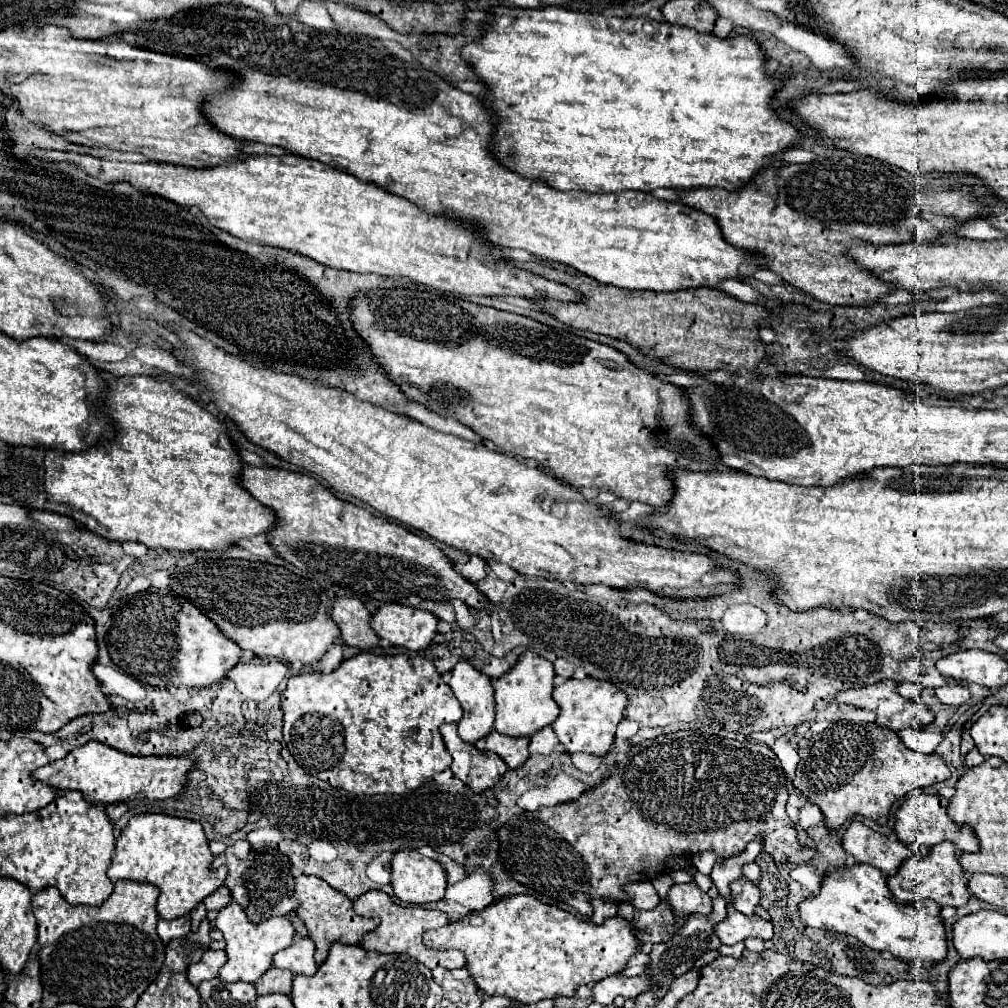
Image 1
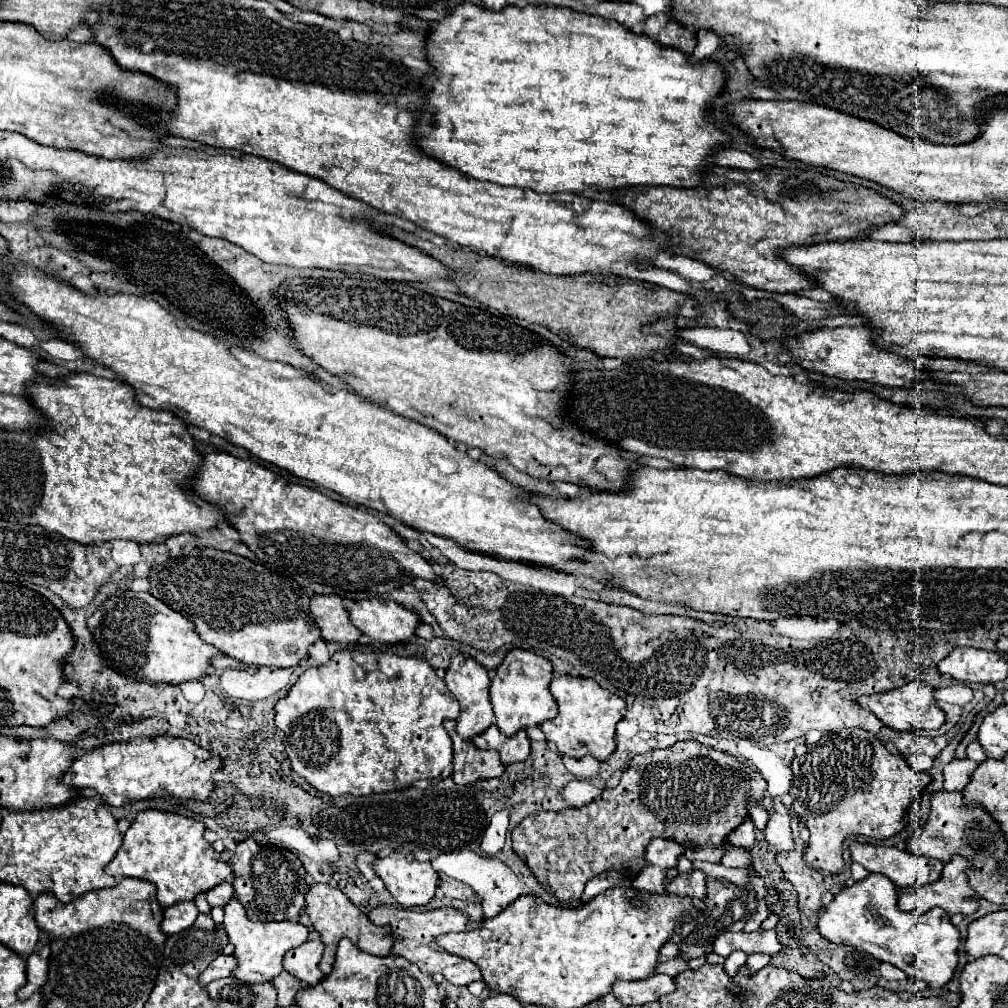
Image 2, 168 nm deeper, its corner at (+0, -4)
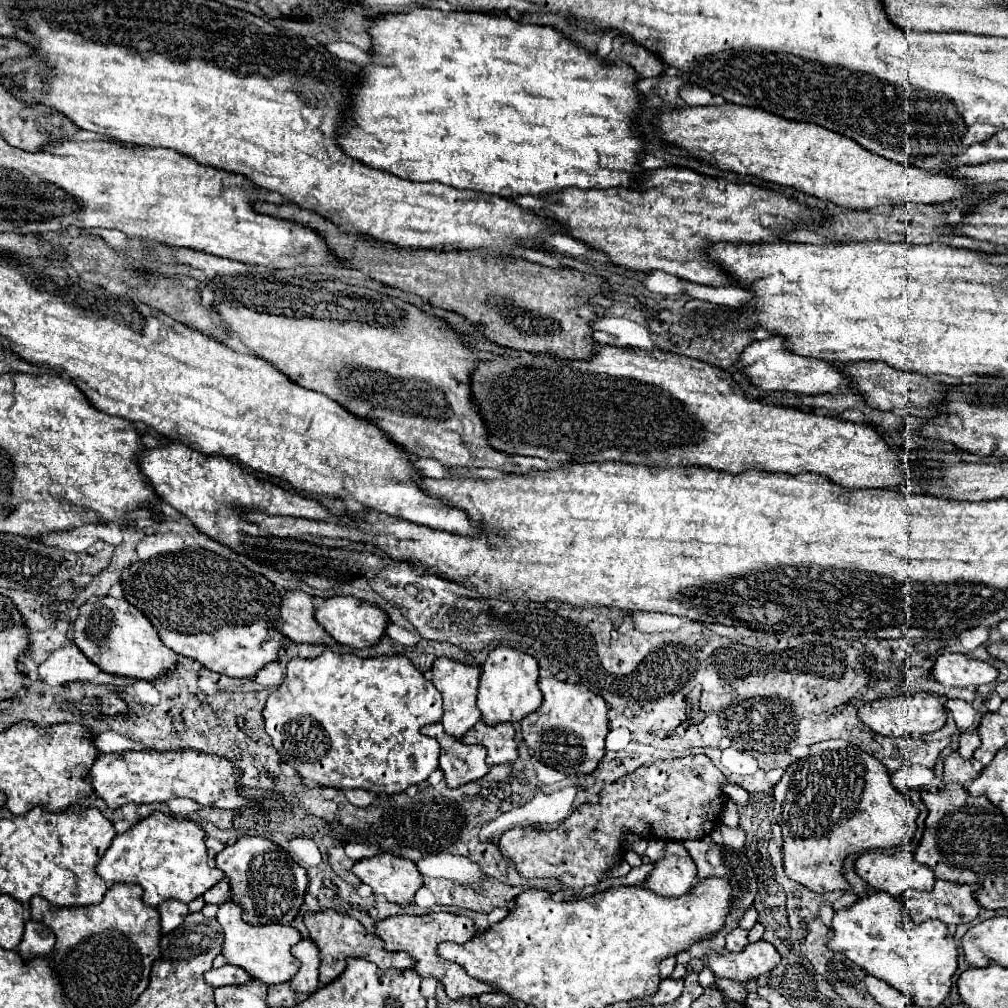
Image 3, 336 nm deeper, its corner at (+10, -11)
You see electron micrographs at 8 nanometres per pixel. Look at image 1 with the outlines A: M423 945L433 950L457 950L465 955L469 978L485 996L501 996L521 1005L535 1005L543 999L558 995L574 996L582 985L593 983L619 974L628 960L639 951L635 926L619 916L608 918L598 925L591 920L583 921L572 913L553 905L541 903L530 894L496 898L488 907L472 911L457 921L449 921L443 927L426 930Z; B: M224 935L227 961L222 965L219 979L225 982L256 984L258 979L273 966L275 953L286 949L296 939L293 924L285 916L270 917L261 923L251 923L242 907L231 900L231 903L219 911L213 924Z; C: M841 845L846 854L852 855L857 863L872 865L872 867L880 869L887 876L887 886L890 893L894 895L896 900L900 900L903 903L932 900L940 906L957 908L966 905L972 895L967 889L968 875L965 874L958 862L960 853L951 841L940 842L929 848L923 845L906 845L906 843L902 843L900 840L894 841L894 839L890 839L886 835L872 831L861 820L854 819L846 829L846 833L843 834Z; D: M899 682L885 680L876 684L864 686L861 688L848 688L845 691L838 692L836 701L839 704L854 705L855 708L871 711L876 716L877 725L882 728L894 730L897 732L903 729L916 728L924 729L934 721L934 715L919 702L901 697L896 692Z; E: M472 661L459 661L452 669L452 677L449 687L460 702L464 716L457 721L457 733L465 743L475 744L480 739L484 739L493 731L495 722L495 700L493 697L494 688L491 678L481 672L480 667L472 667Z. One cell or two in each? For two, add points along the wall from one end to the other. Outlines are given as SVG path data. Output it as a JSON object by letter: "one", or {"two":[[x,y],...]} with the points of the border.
{"A":"one","B":"one","C":{"two":[[929,848],[921,857],[910,856],[906,858],[893,874],[887,876]]},"D":"one","E":"one"}

